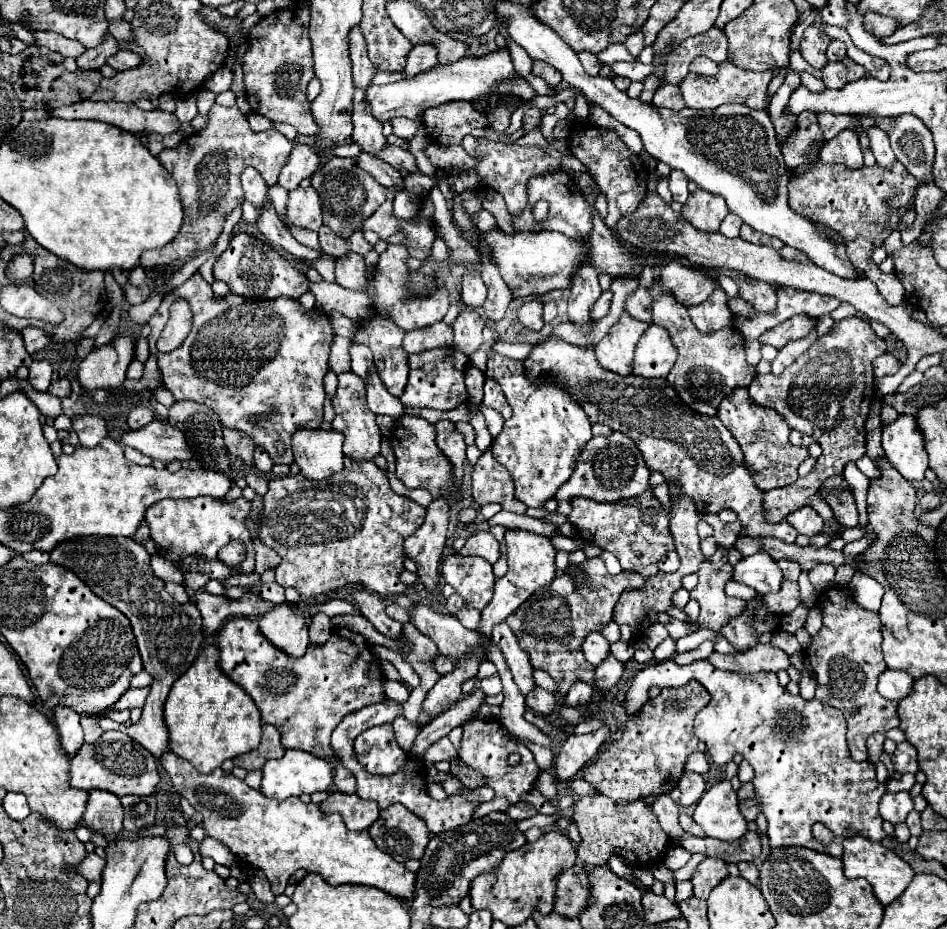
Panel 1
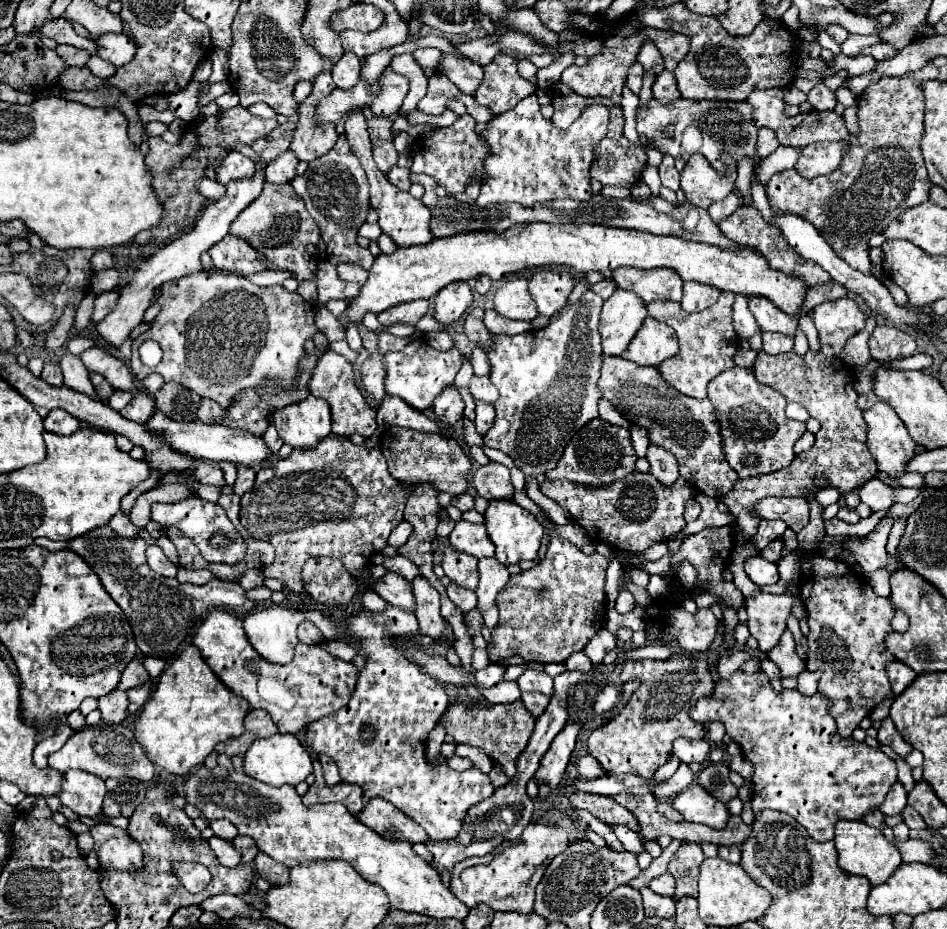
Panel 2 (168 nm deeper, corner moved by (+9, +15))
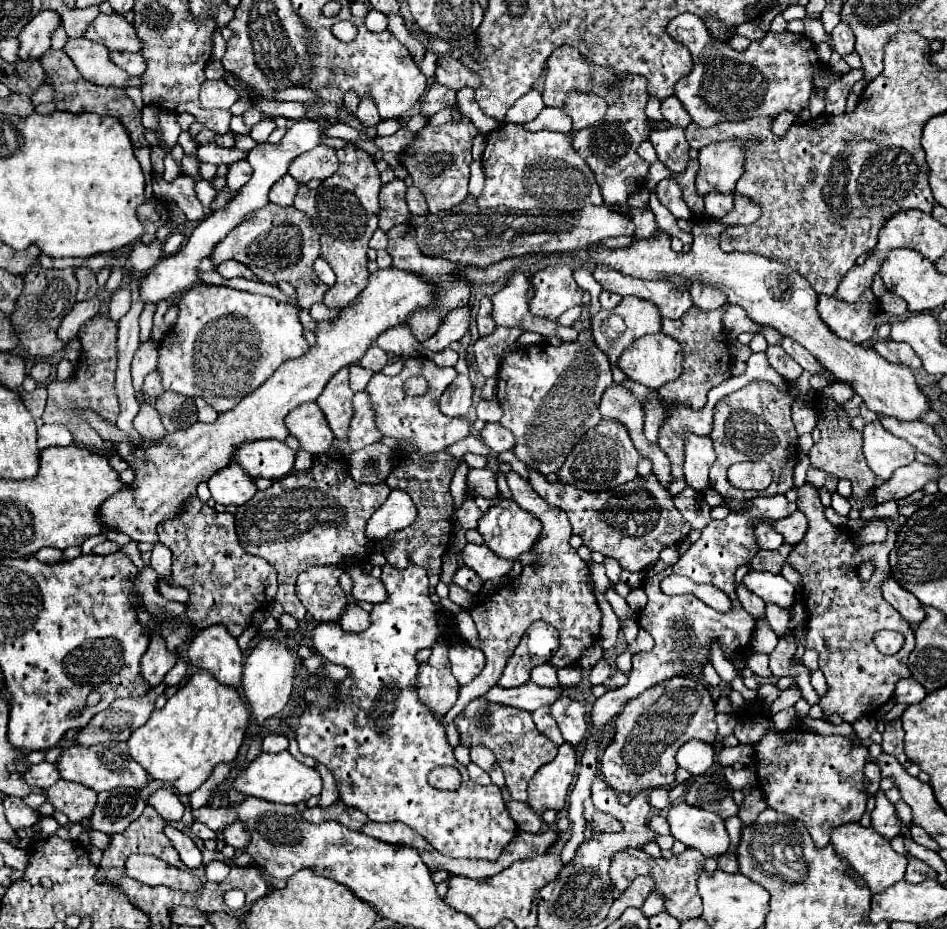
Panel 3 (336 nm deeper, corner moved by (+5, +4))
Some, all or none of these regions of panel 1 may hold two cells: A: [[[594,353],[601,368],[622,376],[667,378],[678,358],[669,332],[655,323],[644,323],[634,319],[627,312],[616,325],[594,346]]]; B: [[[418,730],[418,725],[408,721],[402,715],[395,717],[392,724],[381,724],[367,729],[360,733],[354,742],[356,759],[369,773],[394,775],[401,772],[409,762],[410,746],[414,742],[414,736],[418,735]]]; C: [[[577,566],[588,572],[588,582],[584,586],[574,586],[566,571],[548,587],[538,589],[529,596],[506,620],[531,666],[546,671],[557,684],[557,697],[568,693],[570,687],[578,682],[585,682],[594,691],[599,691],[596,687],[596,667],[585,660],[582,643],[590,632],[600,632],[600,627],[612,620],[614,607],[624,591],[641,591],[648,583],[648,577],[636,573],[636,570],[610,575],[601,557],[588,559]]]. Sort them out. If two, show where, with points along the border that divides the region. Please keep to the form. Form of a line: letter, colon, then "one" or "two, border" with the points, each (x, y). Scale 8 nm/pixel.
A: two, border (649, 324), (636, 342), (631, 365), (632, 373)
B: two, border (392, 724), (395, 739), (407, 754)
C: one

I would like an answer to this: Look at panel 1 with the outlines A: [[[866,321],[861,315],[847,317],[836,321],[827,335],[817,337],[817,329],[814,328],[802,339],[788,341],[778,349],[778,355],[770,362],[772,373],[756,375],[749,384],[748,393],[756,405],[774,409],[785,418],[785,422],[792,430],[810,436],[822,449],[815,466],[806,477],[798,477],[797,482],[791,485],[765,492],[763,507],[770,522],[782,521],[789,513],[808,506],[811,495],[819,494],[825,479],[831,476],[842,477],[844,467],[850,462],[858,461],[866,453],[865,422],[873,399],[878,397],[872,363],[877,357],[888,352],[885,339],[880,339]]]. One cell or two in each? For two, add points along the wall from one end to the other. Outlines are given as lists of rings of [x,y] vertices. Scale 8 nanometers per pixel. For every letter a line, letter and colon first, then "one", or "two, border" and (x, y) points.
A: two, border (818, 337), (807, 350), (779, 374), (771, 373)

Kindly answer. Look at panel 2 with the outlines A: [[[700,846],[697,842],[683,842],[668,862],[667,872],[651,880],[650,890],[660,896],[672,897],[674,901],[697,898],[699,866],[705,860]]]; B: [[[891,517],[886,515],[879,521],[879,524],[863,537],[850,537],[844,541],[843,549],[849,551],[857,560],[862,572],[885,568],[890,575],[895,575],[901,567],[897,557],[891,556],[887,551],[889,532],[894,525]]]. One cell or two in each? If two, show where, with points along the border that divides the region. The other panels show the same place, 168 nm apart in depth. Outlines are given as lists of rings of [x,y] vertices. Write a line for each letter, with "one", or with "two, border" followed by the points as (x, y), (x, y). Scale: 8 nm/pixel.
A: two, border (667, 872), (674, 878), (675, 888), (672, 896)
B: one

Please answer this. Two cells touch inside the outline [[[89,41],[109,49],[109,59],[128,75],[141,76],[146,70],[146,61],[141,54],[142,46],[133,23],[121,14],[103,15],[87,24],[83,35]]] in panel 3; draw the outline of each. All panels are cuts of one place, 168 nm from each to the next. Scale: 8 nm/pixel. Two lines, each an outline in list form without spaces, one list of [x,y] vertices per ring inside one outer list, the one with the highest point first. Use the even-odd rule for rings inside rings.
[[[121,14],[103,15],[87,24],[83,35],[89,41],[106,46],[110,52],[127,51],[141,52],[142,46],[136,35],[133,23],[127,21]]]
[[[112,51],[109,59],[115,63],[120,70],[126,71],[128,75],[141,76],[146,70],[146,61],[141,52],[130,53],[127,51]]]

